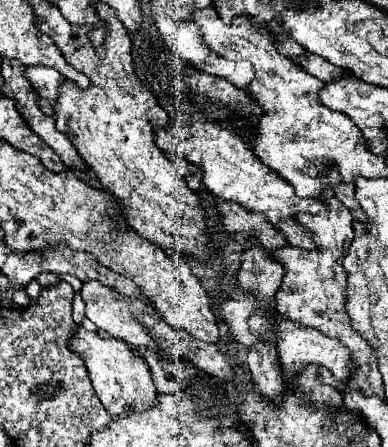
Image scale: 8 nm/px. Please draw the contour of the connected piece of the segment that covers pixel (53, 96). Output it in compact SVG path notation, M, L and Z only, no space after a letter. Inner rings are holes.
M27 66L25 78L31 82L33 90L39 96L39 102L37 102L39 108L45 114L53 116L53 104L57 100L57 88L61 86L63 76L49 66Z

